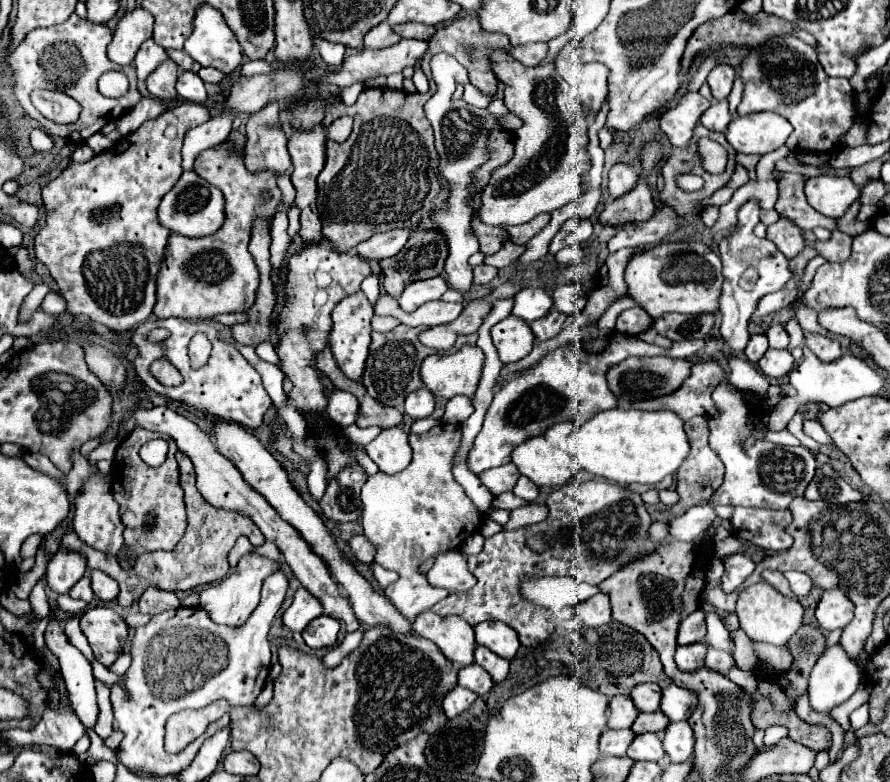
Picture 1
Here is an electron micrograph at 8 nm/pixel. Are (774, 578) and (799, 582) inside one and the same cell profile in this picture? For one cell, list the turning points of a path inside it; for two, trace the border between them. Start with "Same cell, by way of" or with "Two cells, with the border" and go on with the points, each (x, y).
Two cells, with the border (784, 573), (784, 576), (788, 579), (792, 592), (797, 596), (798, 599)

